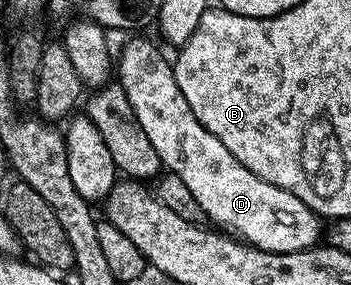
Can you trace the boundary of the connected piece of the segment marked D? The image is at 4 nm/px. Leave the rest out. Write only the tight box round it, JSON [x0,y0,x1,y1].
[118,39,321,252]

